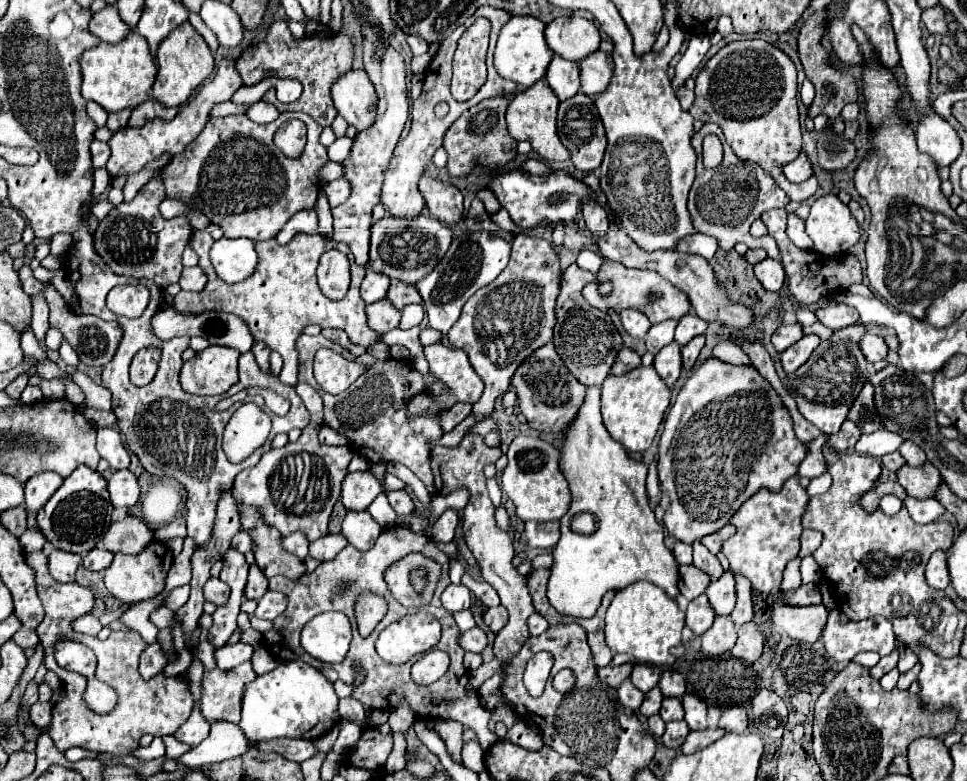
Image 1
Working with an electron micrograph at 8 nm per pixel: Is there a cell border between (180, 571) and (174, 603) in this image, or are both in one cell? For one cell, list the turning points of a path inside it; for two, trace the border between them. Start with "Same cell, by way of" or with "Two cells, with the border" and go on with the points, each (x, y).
Two cells, with the border (162, 597), (167, 596), (167, 594), (170, 593), (171, 588), (181, 587), (182, 585), (190, 584)

